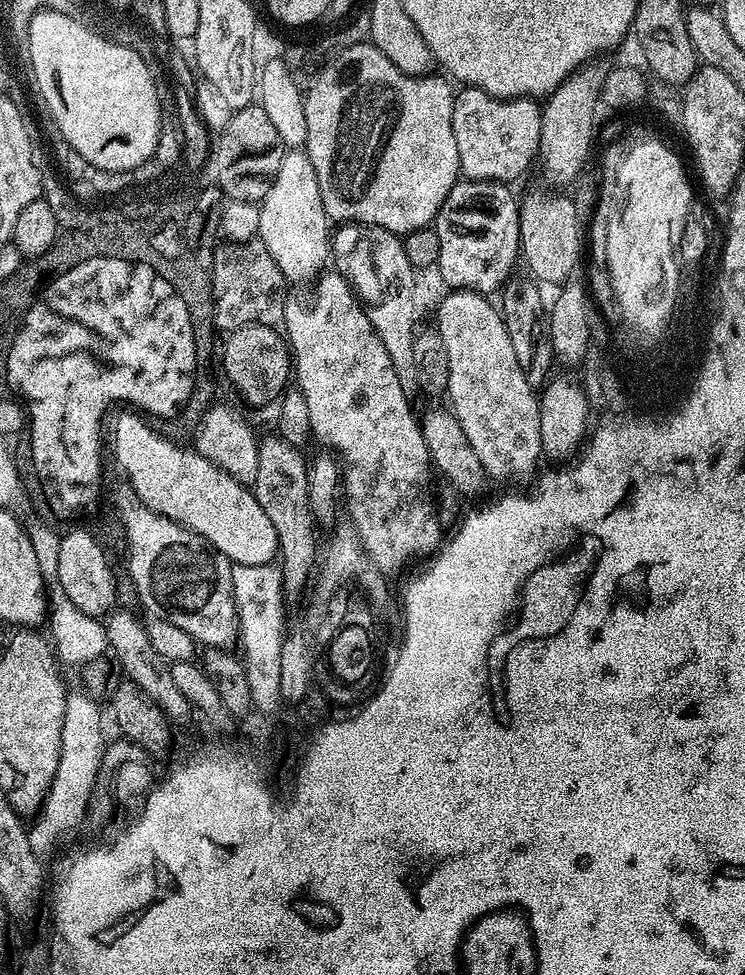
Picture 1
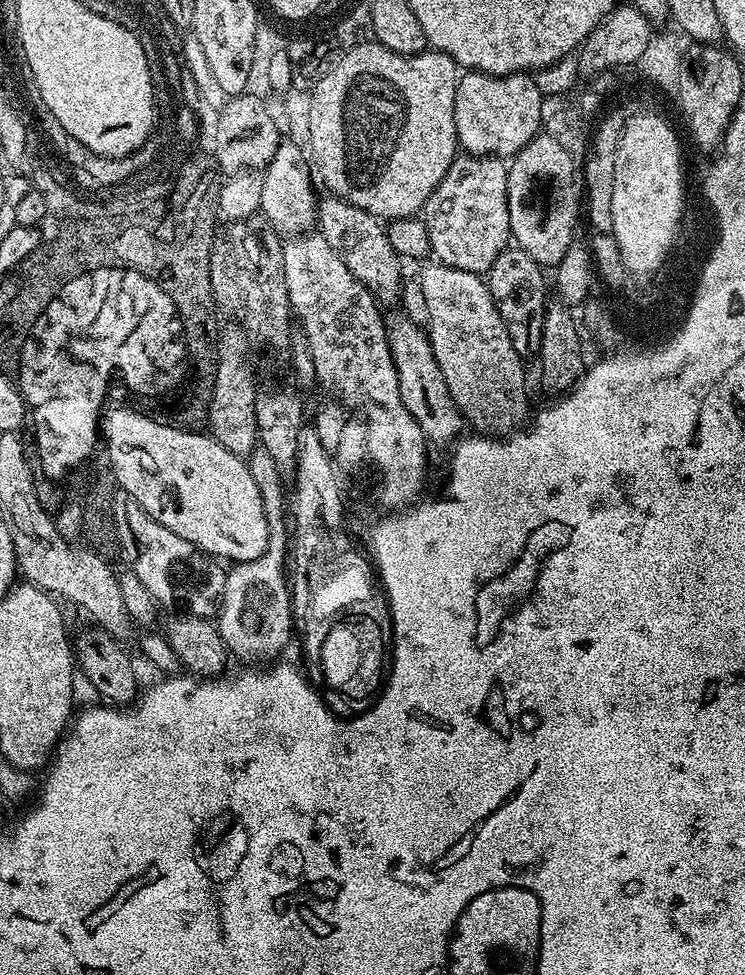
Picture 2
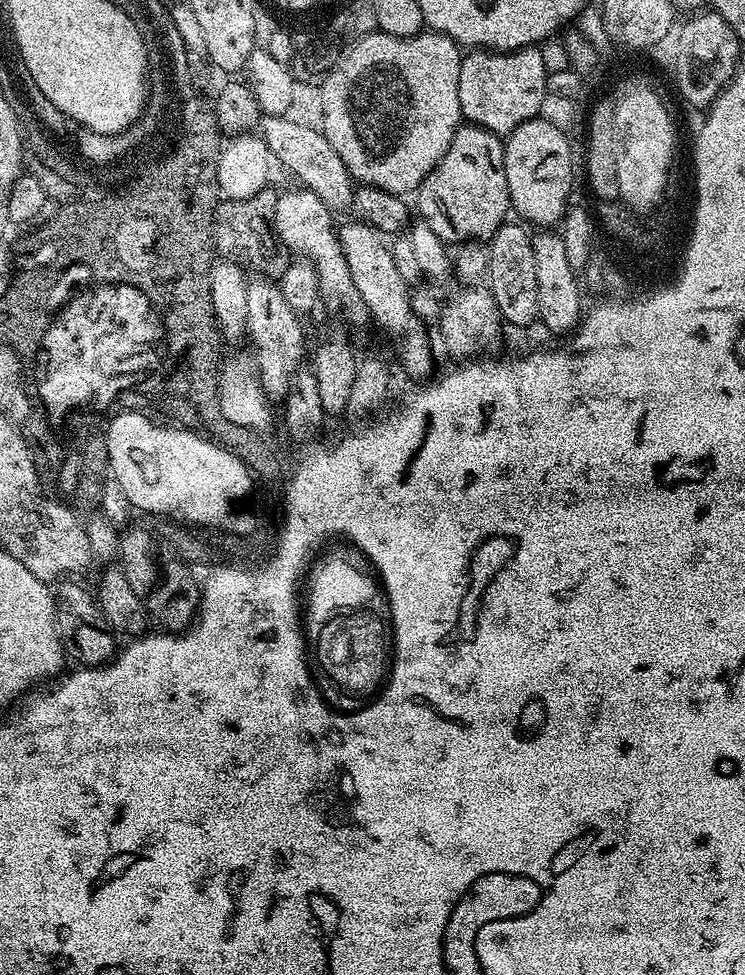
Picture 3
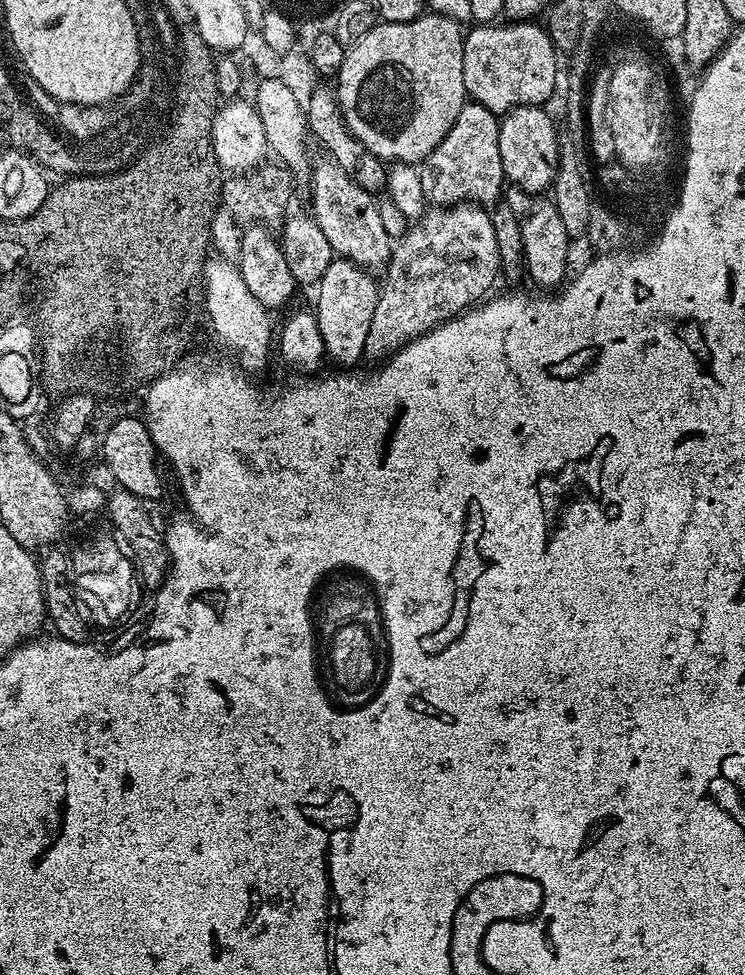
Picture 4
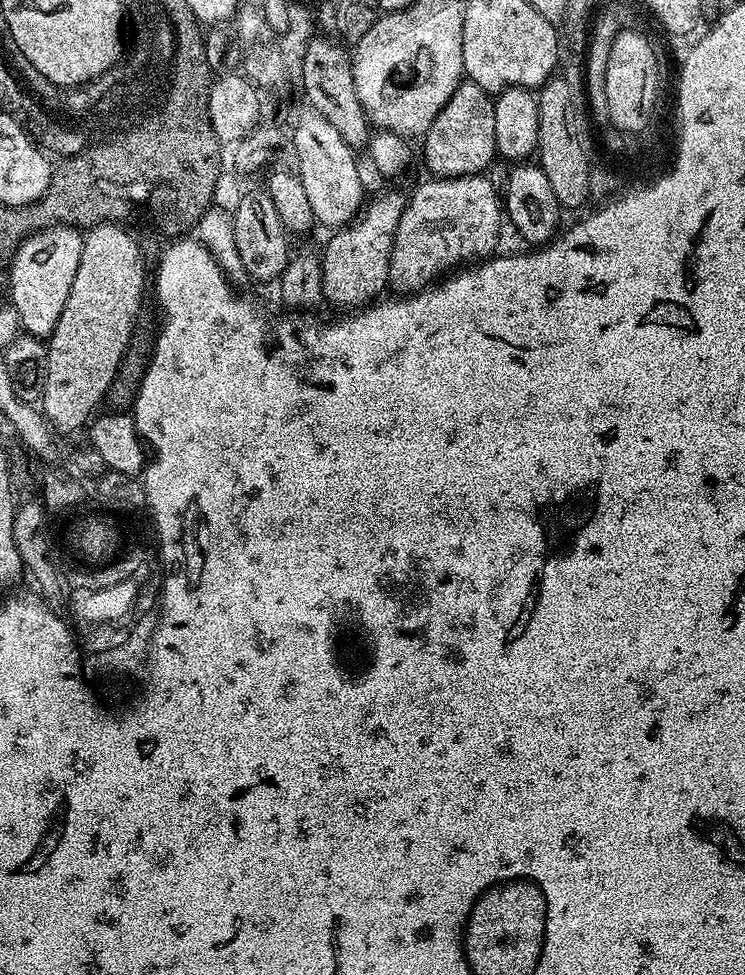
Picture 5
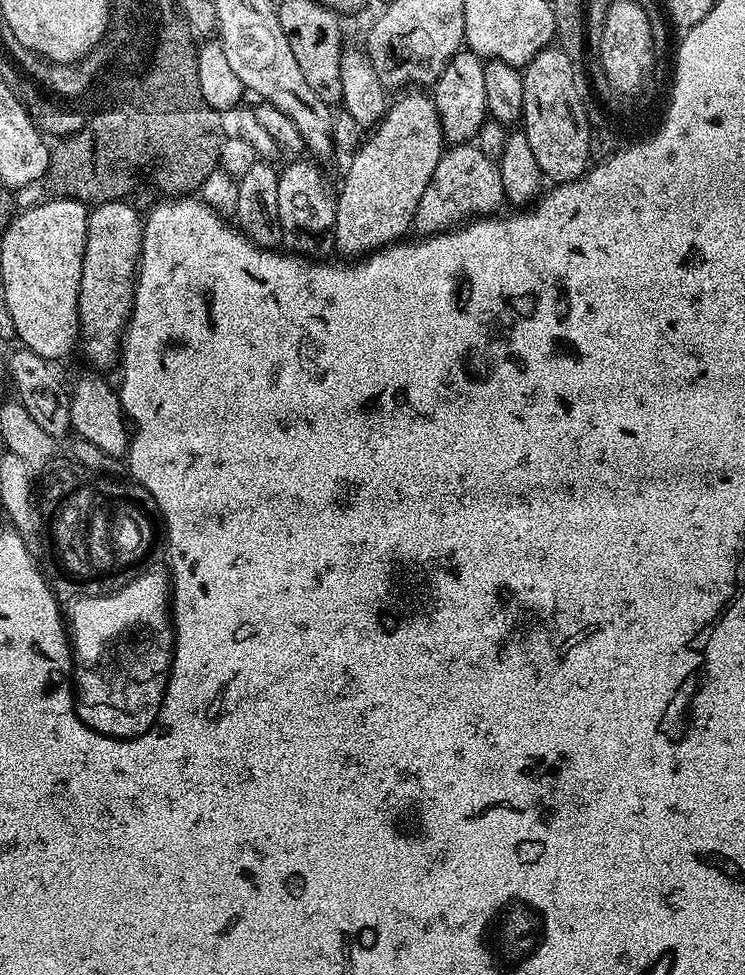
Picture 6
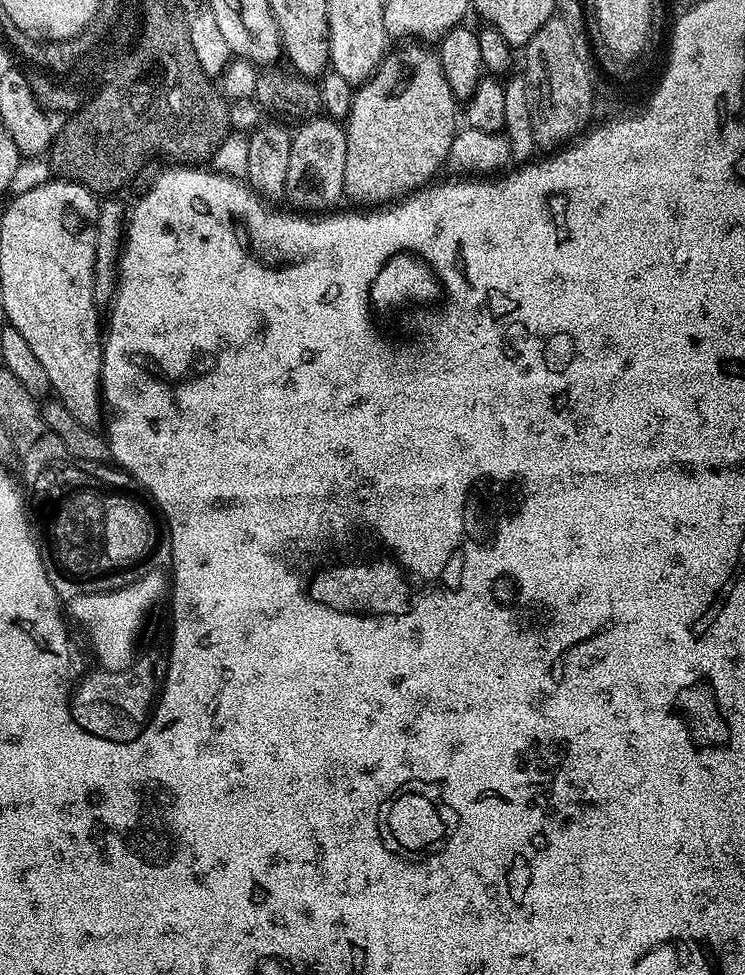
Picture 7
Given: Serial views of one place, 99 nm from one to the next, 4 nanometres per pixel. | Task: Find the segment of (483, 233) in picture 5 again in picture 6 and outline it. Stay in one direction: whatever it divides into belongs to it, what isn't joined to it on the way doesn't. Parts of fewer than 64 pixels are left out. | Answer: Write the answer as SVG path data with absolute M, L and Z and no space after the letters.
M460 142L449 147L438 162L430 185L426 186L418 209L415 210L413 229L419 235L435 235L469 221L472 217L493 215L505 203L502 178L497 161L487 158L472 142Z

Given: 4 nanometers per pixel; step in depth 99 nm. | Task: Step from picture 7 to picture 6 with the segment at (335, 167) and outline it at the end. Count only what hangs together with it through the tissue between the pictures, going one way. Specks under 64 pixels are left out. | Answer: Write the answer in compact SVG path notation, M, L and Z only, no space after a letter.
M293 159L285 169L282 168L278 182L278 218L281 239L285 249L303 256L313 255L322 240L322 234L329 233L336 223L335 191L330 188L321 168L313 159Z

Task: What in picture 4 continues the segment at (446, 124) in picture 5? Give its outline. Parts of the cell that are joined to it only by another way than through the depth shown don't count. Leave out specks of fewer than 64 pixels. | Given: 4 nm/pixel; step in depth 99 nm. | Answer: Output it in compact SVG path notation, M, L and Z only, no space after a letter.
M475 102L464 103L446 138L442 138L442 142L438 142L438 146L434 146L431 154L419 165L422 194L429 205L492 206L501 199L506 177L502 170L502 154L498 152L499 126L497 113Z

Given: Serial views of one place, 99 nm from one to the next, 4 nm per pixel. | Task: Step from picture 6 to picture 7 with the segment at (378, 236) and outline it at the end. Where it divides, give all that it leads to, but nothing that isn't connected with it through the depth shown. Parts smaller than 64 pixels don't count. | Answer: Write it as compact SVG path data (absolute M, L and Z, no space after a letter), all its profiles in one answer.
M412 43L416 44L408 44L405 48L398 49L397 52L393 52L393 50L389 51L376 68L376 72L355 89L352 97L352 105L349 108L344 130L346 134L346 168L343 195L347 197L348 200L349 198L357 200L357 202L360 203L357 205L360 206L384 206L389 202L395 201L397 198L403 198L433 183L433 181L437 179L436 171L449 163L450 146L454 142L458 131L458 123L456 124L456 116L458 120L458 97L450 90L450 86L446 82L446 74L442 74L439 55L437 55L433 49L431 52L431 50L428 49L431 47L425 46L423 43Z

